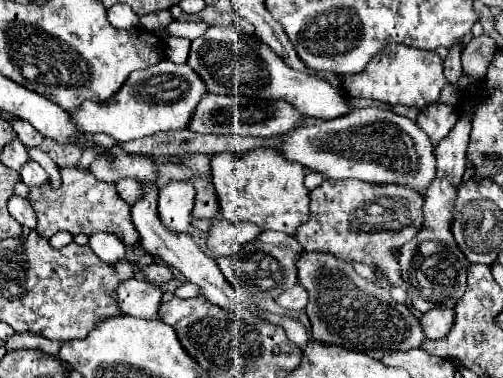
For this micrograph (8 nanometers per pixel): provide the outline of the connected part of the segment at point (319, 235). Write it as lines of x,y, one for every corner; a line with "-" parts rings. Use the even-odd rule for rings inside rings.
326,178
310,192
310,218
294,238
308,252
330,252
344,260
358,260
386,272
390,284
400,282
400,264
394,250
416,236
422,226
422,196
404,186
368,184
354,178

